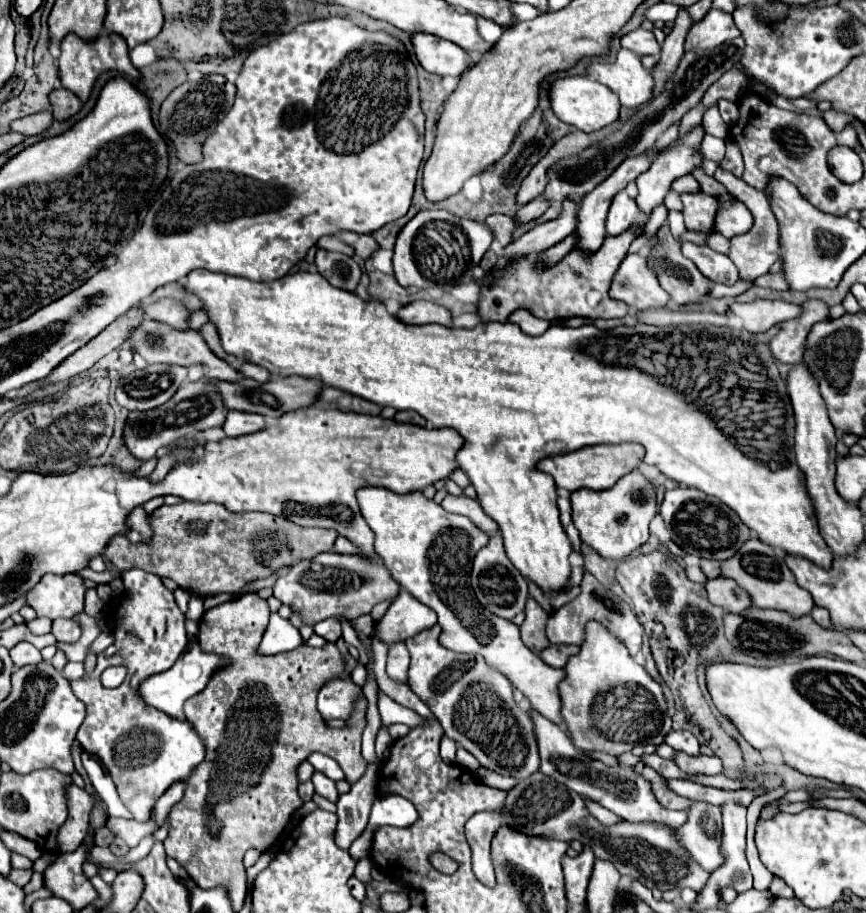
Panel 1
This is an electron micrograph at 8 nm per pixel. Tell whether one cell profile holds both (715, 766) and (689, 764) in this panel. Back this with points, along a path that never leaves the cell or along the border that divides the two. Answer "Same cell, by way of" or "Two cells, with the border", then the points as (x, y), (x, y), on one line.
Same cell, by way of (702, 764)

